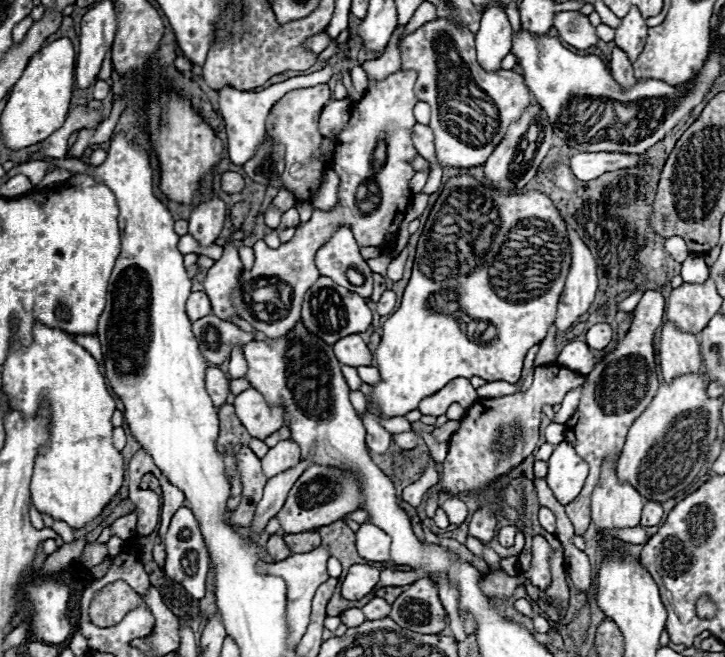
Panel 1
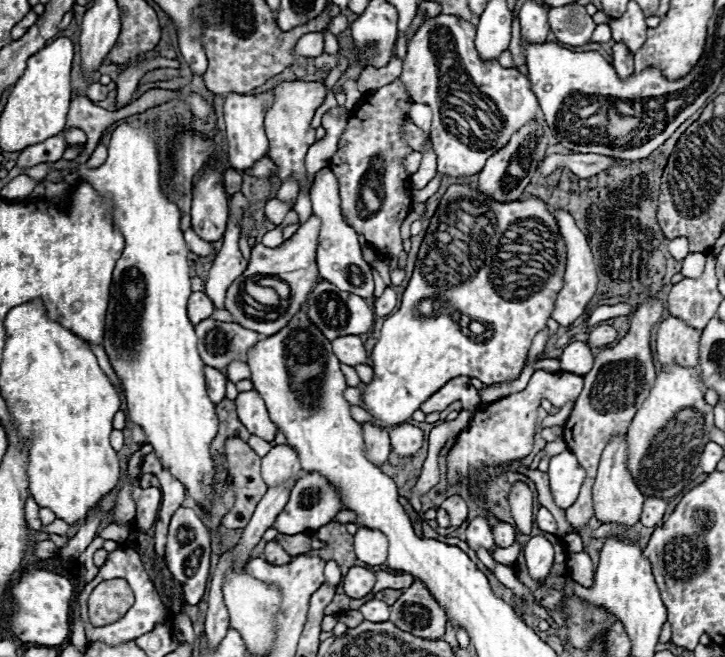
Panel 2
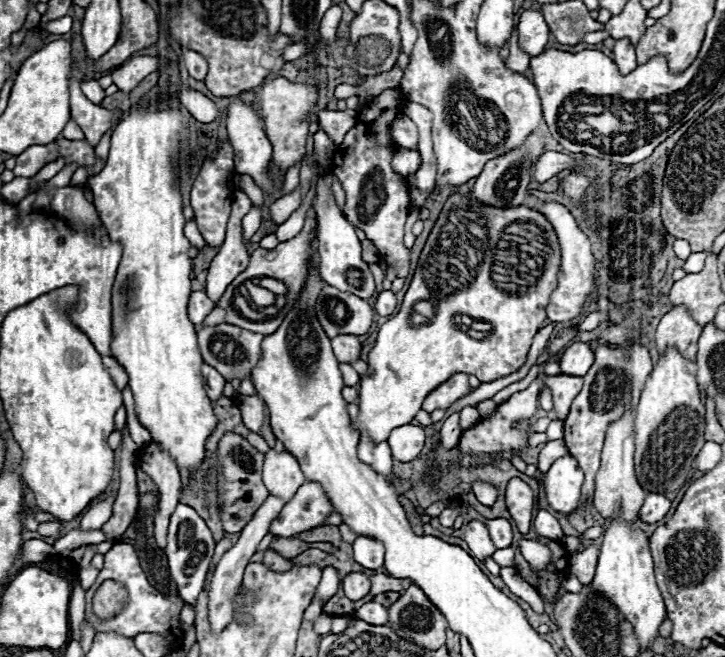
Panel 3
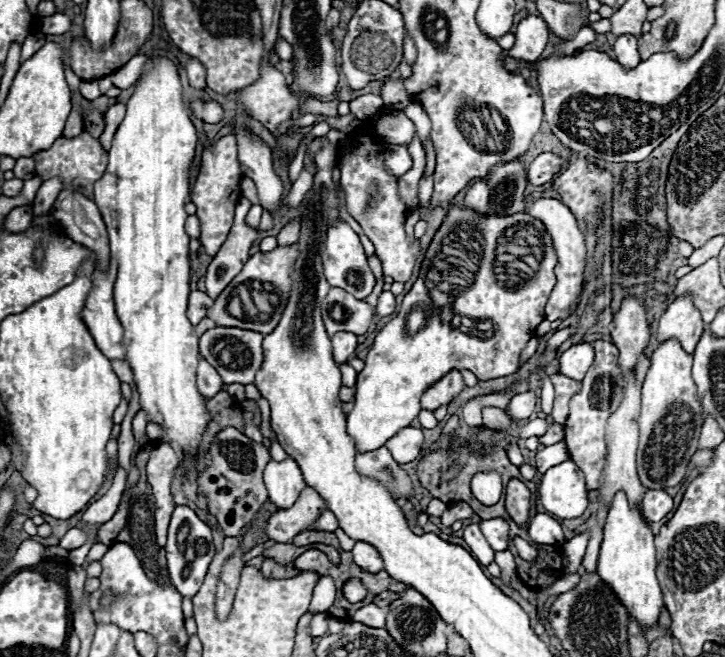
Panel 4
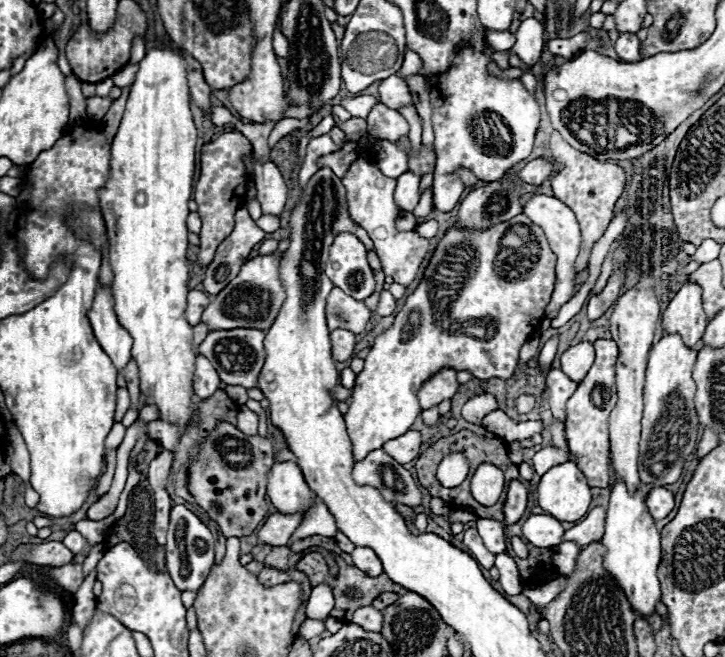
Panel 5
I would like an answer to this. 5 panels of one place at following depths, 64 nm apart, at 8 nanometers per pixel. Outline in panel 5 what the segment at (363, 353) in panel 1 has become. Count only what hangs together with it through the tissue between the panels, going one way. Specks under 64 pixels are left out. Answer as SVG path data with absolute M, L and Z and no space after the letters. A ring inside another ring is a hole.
M336 328L332 332L332 358L336 362L344 362L344 360L352 358L354 346L356 346L356 338L352 332L342 330L342 328Z

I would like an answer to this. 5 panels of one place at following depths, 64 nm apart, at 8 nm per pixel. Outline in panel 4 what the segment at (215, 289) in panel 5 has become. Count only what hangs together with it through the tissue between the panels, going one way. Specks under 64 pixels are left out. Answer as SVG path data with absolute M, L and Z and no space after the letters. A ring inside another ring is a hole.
M242 198L238 202L232 230L208 266L206 294L210 298L218 298L222 288L226 288L226 284L230 284L230 280L242 270L242 264L246 264L246 260L250 258L248 252L250 252L254 240L258 238L258 230L246 224L246 214L248 214L250 206L252 204L246 198Z

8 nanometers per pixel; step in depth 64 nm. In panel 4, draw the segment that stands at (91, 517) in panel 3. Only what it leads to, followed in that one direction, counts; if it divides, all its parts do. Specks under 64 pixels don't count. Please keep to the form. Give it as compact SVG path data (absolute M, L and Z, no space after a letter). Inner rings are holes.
M116 468L112 486L108 488L108 492L100 500L96 500L94 504L90 504L86 508L82 520L88 522L88 524L104 524L104 522L108 522L114 516L114 512L118 510L124 486L126 486L126 472L124 472L124 468Z

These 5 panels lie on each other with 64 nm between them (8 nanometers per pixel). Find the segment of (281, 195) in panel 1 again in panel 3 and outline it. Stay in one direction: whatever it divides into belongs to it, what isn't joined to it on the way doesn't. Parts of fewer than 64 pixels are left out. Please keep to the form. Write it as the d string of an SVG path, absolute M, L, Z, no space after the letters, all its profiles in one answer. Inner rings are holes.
M300 162L298 164L294 164L288 172L286 172L286 178L284 178L284 188L282 188L282 192L284 194L288 194L288 192L292 192L296 186L298 186L298 174L300 174Z

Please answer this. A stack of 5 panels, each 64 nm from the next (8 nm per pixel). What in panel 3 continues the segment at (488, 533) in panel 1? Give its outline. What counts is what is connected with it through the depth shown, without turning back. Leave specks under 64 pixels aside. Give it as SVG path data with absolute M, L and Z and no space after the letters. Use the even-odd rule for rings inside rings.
M472 520L466 530L464 530L464 540L468 542L474 558L478 560L486 560L494 554L494 544L486 532L486 526L478 520Z

